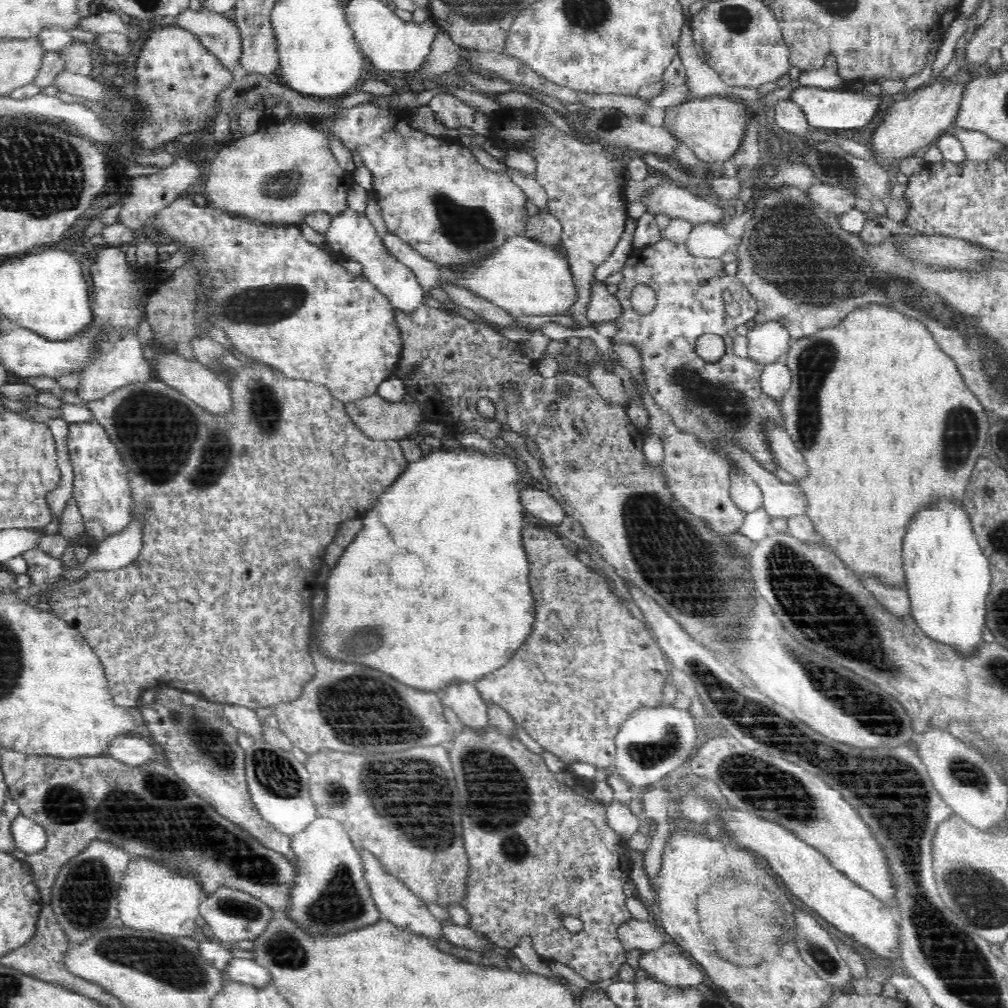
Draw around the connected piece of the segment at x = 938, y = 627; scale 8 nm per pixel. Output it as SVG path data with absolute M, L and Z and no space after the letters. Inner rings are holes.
M944 502L932 510L916 516L904 538L903 561L907 590L911 605L911 618L916 626L932 641L949 648L959 658L976 658L986 644L986 600L991 590L991 570L989 560L982 552L967 524L961 508L951 502Z

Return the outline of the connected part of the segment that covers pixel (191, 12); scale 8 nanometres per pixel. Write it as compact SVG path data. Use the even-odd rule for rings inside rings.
M204 6L200 9L186 7L181 13L163 16L160 20L165 26L177 26L197 36L229 71L240 62L243 46L234 20Z

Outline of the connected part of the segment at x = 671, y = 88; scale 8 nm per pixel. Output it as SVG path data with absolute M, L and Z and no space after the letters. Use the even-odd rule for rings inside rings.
M677 54L666 74L664 74L664 79L662 83L666 84L666 92L660 94L660 96L655 96L655 98L650 98L646 102L646 107L650 109L666 109L668 106L674 106L674 104L680 104L684 102L683 96L683 82L685 77L685 66L680 58L680 55Z

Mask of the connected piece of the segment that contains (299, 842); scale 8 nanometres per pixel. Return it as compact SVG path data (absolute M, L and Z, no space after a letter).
M323 817L290 837L295 877L287 892L283 916L306 938L338 938L385 920L363 879L357 850L347 830Z

